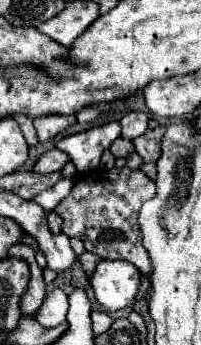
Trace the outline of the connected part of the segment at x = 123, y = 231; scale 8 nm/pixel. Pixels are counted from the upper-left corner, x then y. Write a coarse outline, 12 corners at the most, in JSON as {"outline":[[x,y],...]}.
{"outline":[[129,167],[77,175],[55,211],[101,259],[151,275],[139,209],[155,183]]}

